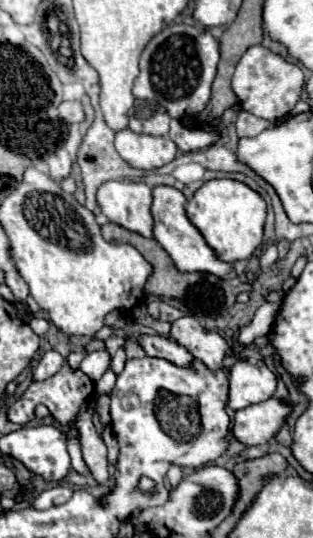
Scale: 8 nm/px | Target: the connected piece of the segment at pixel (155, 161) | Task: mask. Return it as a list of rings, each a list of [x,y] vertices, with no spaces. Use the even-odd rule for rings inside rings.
[[[130,129],[118,131],[114,143],[116,151],[130,167],[138,167],[144,171],[158,169],[178,155],[178,147],[172,139],[140,135],[132,133]]]

